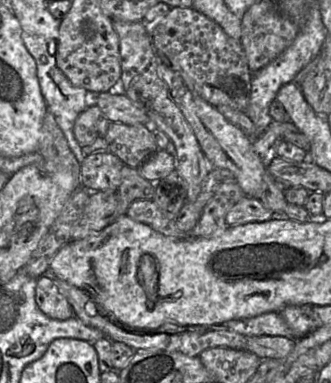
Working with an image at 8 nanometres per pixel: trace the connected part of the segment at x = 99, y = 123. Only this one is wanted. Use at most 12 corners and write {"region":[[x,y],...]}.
{"region":[[97,105],[76,118],[81,146],[105,136],[110,123]]}

